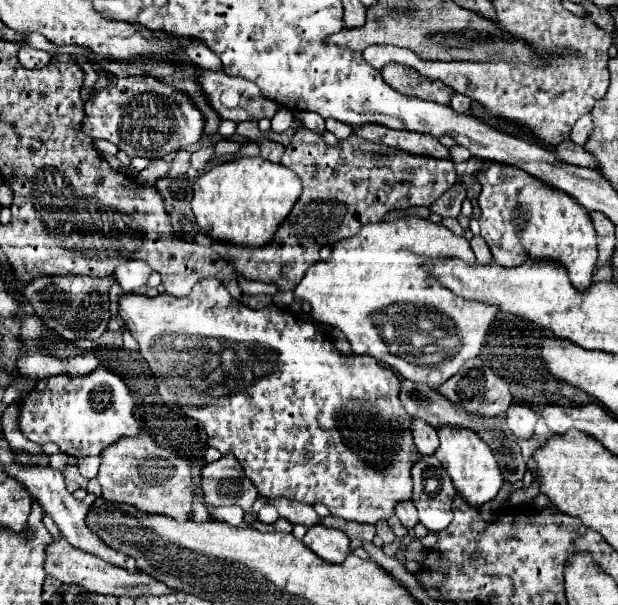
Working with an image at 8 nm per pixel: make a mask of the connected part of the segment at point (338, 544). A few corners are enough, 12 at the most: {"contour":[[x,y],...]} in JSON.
{"contour":[[324,524],[308,526],[302,542],[328,562],[344,562],[350,538]]}

